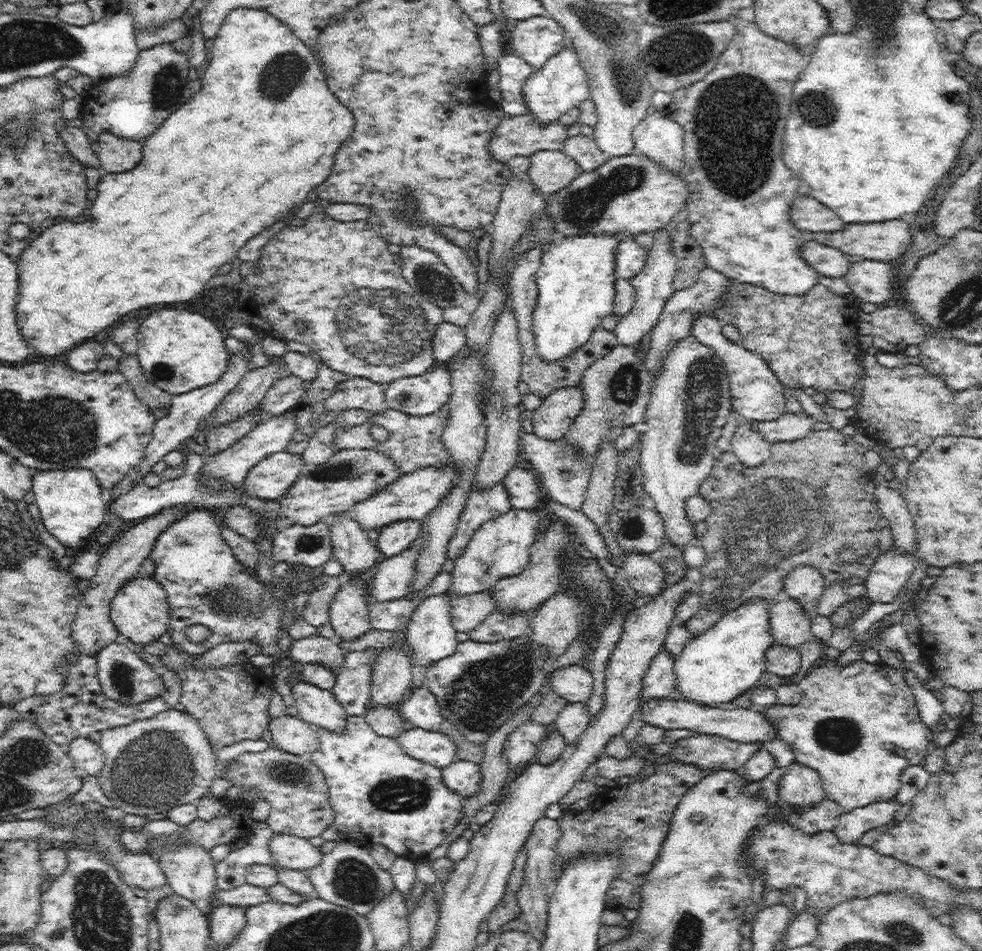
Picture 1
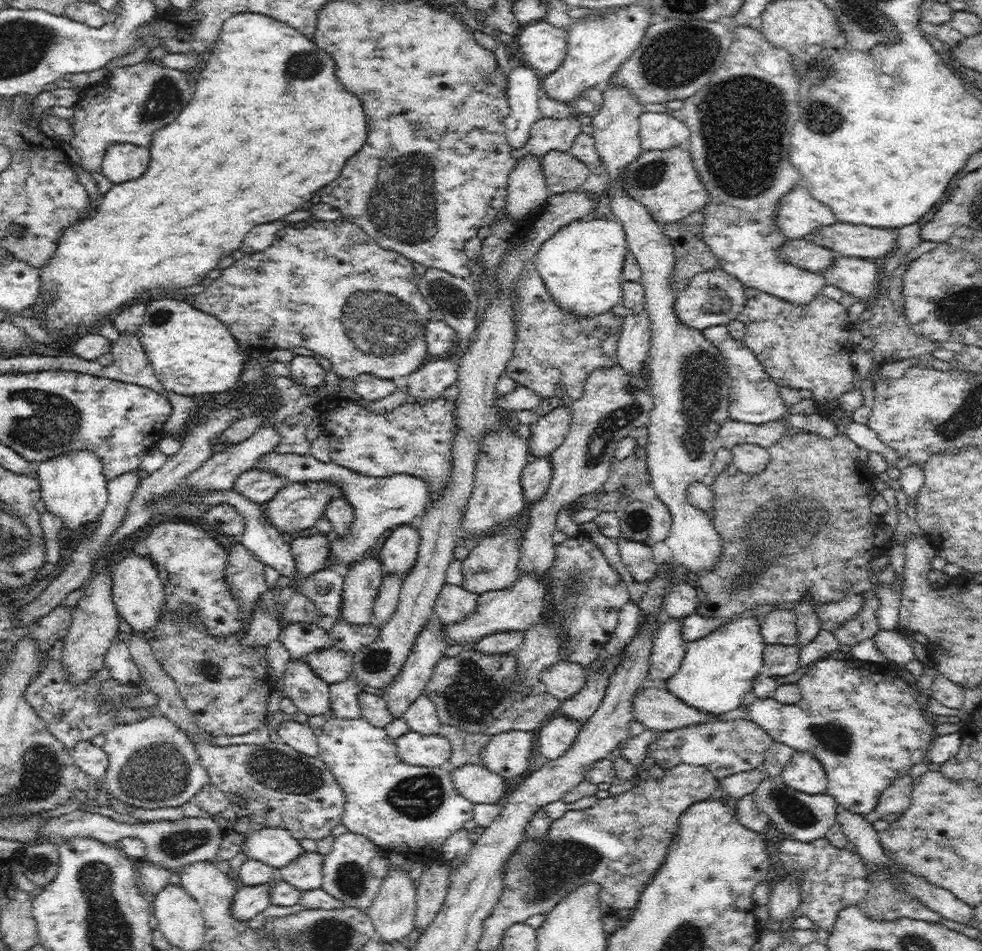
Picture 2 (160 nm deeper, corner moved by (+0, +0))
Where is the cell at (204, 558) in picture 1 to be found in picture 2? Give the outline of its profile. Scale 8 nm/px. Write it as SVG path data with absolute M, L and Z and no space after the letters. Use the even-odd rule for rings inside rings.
M174 520L156 525L146 536L145 543L154 562L164 566L169 574L169 581L165 584L165 610L181 613L184 607L188 607L194 611L194 615L200 615L210 635L222 637L241 634L243 626L250 624L257 601L252 606L250 618L245 620L237 598L233 598L225 584L224 574L229 552L200 523Z

